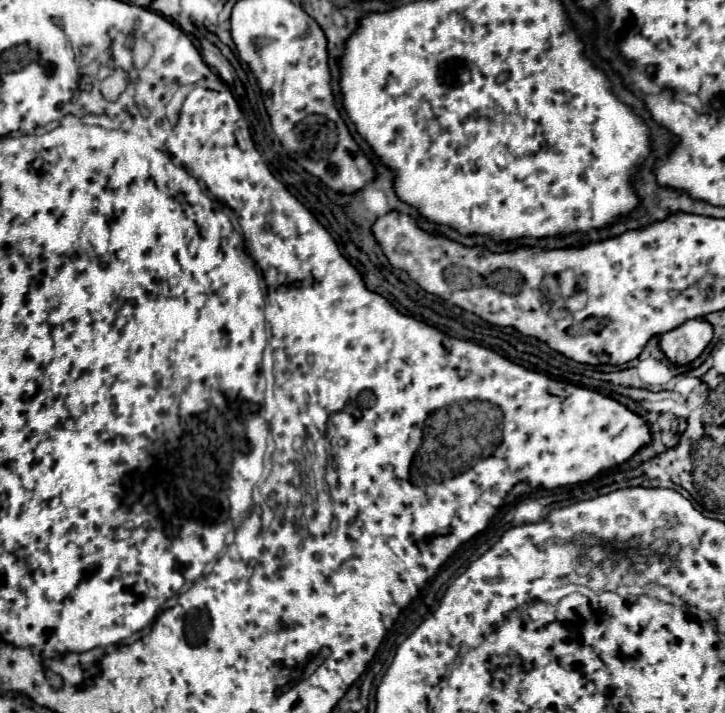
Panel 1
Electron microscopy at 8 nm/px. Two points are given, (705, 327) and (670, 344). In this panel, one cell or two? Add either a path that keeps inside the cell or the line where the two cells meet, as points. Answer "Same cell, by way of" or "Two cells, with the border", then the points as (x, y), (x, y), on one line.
Same cell, by way of (684, 329)

